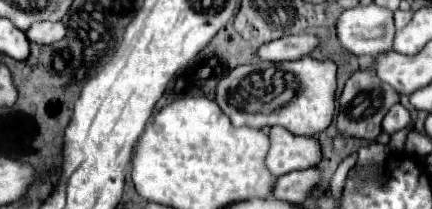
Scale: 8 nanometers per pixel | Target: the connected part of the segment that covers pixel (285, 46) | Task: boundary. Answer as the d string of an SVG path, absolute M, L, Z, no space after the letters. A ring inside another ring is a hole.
M296 34L296 36L282 36L278 40L266 42L258 46L256 56L260 60L270 60L270 62L282 62L282 60L296 60L306 54L310 54L316 48L318 40L316 36L310 34Z

